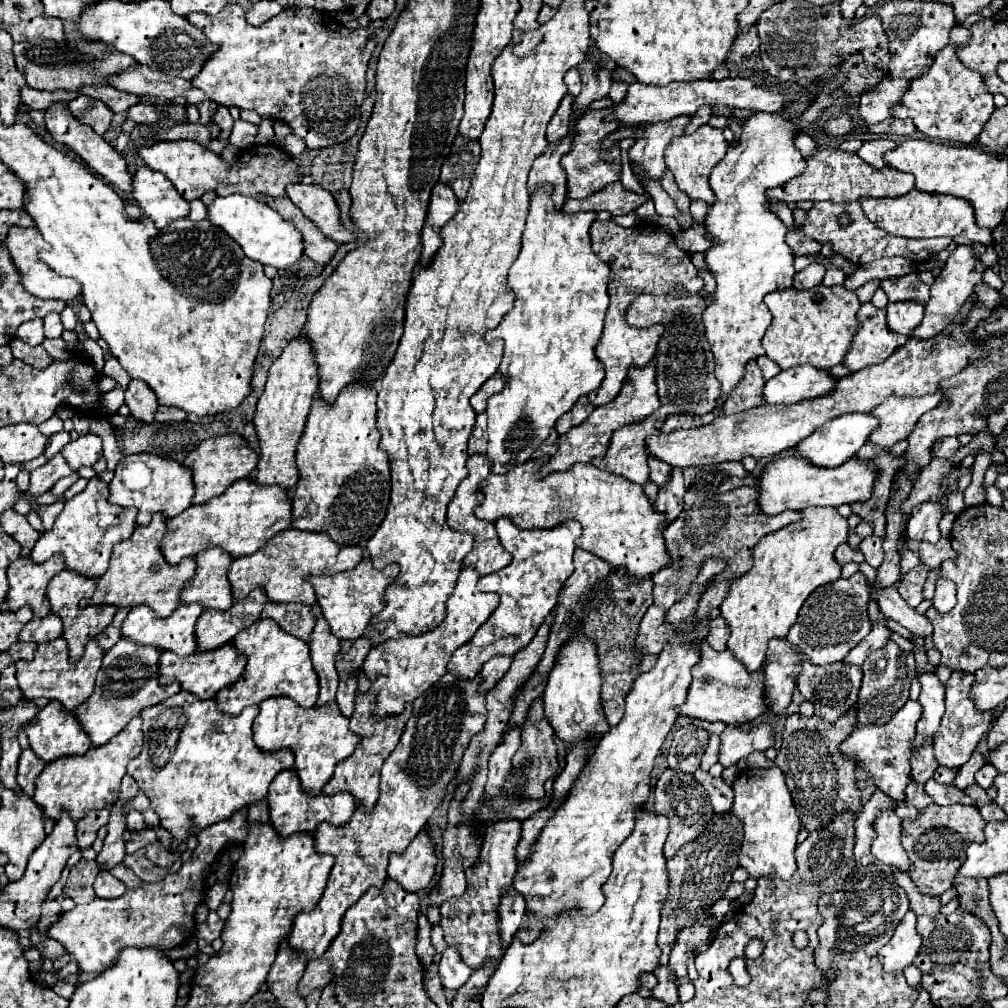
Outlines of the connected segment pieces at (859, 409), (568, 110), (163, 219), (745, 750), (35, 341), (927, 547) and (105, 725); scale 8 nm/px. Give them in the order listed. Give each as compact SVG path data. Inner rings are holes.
M966 321L952 323L952 331L948 335L938 333L930 339L910 337L902 347L898 347L886 363L870 365L860 371L854 371L846 377L840 377L836 387L816 399L804 399L802 403L792 405L762 405L748 411L740 411L734 415L718 415L712 423L686 429L650 435L646 439L648 453L656 459L666 461L672 467L692 467L692 465L708 465L708 463L724 463L724 461L740 461L744 457L766 459L776 457L798 439L804 439L812 431L816 431L822 423L834 419L844 413L870 413L876 405L880 405L888 397L918 397L926 393L938 391L938 383L946 377L952 377L962 371L962 367L972 361L986 359L990 355L988 343L978 339L976 329L970 329L970 335L964 335Z
M566 95L560 101L558 111L554 113L554 117L550 119L550 123L546 127L546 139L548 139L548 143L558 143L558 141L562 141L568 135L570 115L572 115L572 103L574 103L572 95Z
M146 165L134 171L130 195L158 229L164 229L170 223L186 217L190 209L188 201L174 191L174 185L168 177L148 169Z
M732 725L720 735L720 757L722 767L732 767L740 759L746 759L754 751L766 751L774 743L774 729L770 725L752 727L750 731L740 731Z
M32 319L22 323L22 327L18 327L16 337L30 343L30 345L40 345L44 341L44 327L42 327L42 319Z
M942 537L938 543L920 543L920 561L928 567L928 571L934 571L936 567L940 567L940 563L944 559L954 559L954 551L950 547L950 539Z
M120 637L120 641L104 653L104 663L98 671L94 693L74 711L80 725L86 727L92 745L104 745L114 735L118 735L144 707L160 703L162 699L180 691L180 683L160 685L160 653L162 651L158 647L138 645L128 637Z

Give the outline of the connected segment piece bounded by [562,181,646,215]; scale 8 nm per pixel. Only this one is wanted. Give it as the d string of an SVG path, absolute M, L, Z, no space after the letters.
M620 181L606 185L602 191L588 195L586 199L566 199L562 211L564 213L580 213L580 211L608 211L610 215L626 215L634 211L638 205L646 201L644 195L636 195L622 187Z

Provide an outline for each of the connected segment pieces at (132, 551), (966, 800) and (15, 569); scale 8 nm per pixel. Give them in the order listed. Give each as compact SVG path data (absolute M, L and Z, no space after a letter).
M156 513L148 525L138 525L128 541L122 541L114 547L108 571L98 579L92 603L110 603L116 607L136 607L138 603L148 603L158 617L168 617L182 597L186 581L196 573L196 557L186 557L178 565L170 565L164 559L160 543L166 535L166 515Z
M930 777L930 779L924 783L924 789L926 789L926 793L934 799L936 805L952 805L952 803L974 805L974 801L972 801L964 791L958 791L958 787L954 787L954 785L938 783L934 777Z
M20 555L16 561L8 565L8 595L6 603L10 611L18 611L24 605L34 609L36 617L42 617L50 611L46 601L46 585L48 581L64 569L62 555L52 555L44 563L34 563L30 555Z

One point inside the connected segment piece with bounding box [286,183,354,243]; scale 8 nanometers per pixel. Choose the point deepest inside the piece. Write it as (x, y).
(316, 203)

